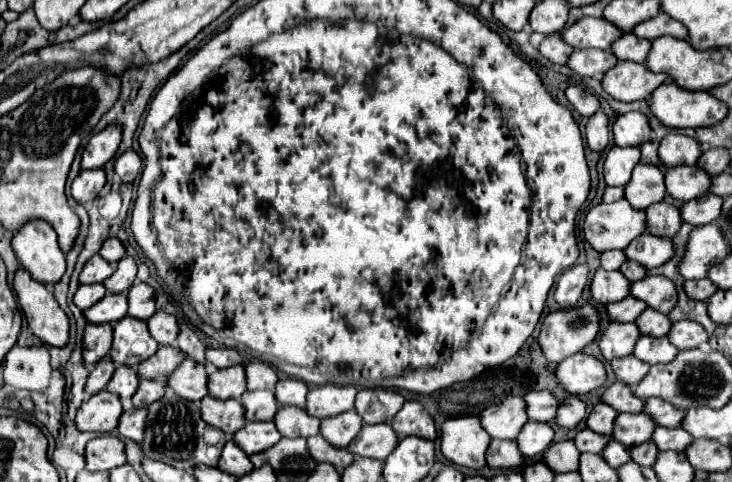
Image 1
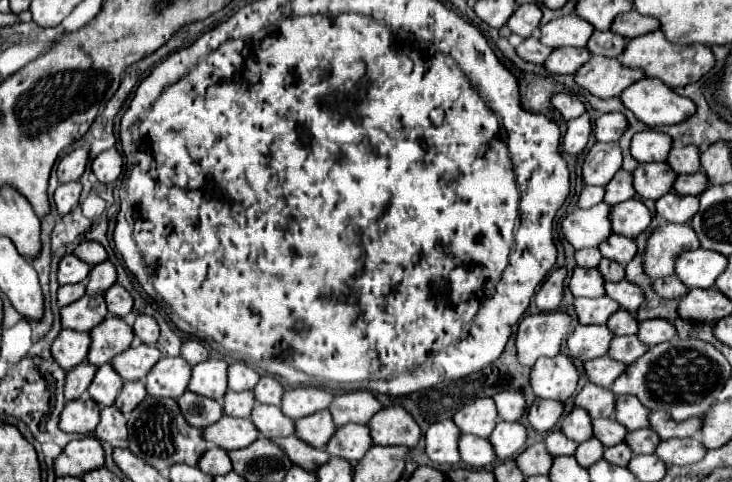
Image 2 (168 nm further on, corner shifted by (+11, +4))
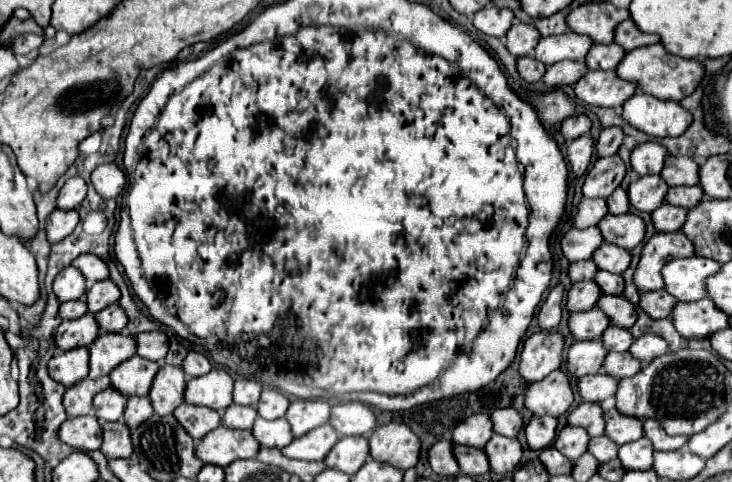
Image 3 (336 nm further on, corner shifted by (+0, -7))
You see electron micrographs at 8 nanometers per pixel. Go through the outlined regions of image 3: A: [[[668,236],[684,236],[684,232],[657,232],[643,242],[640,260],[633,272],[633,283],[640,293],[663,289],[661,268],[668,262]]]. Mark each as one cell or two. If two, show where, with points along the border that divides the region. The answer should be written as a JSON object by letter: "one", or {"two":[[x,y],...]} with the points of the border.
{"A":"one"}

